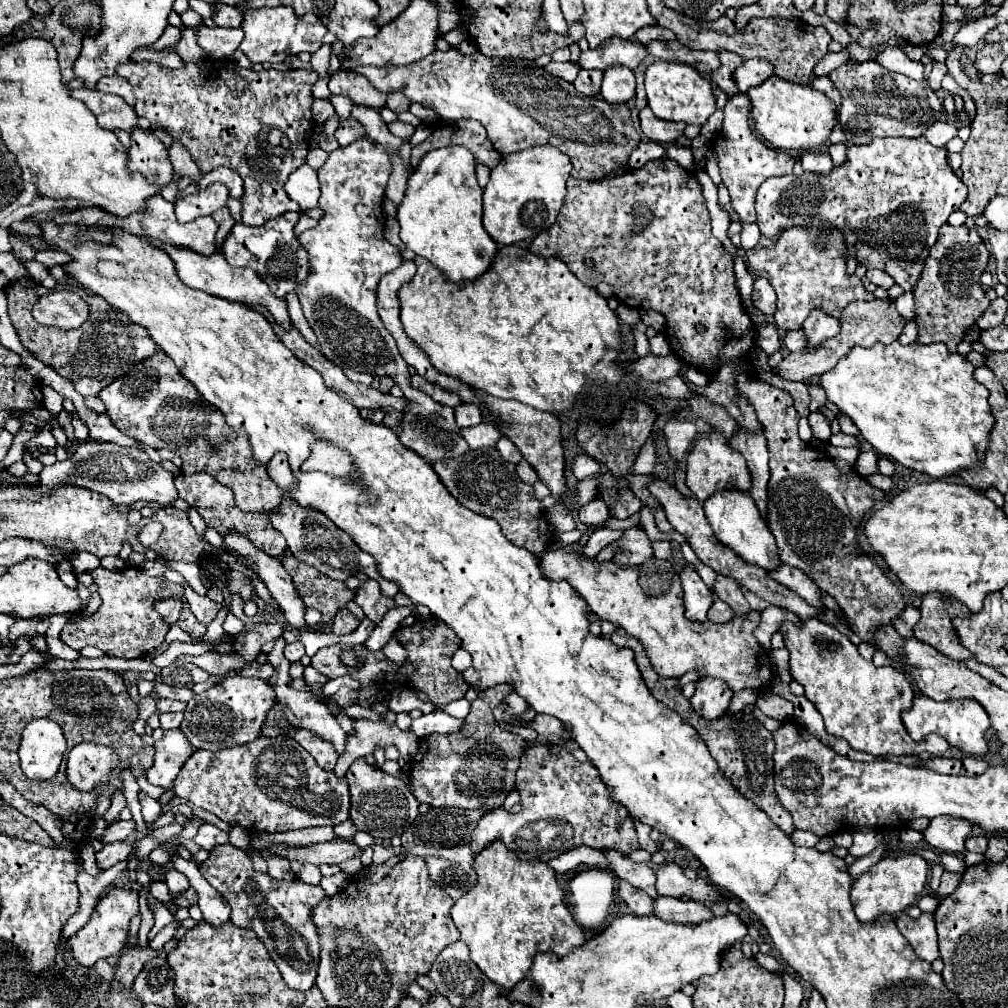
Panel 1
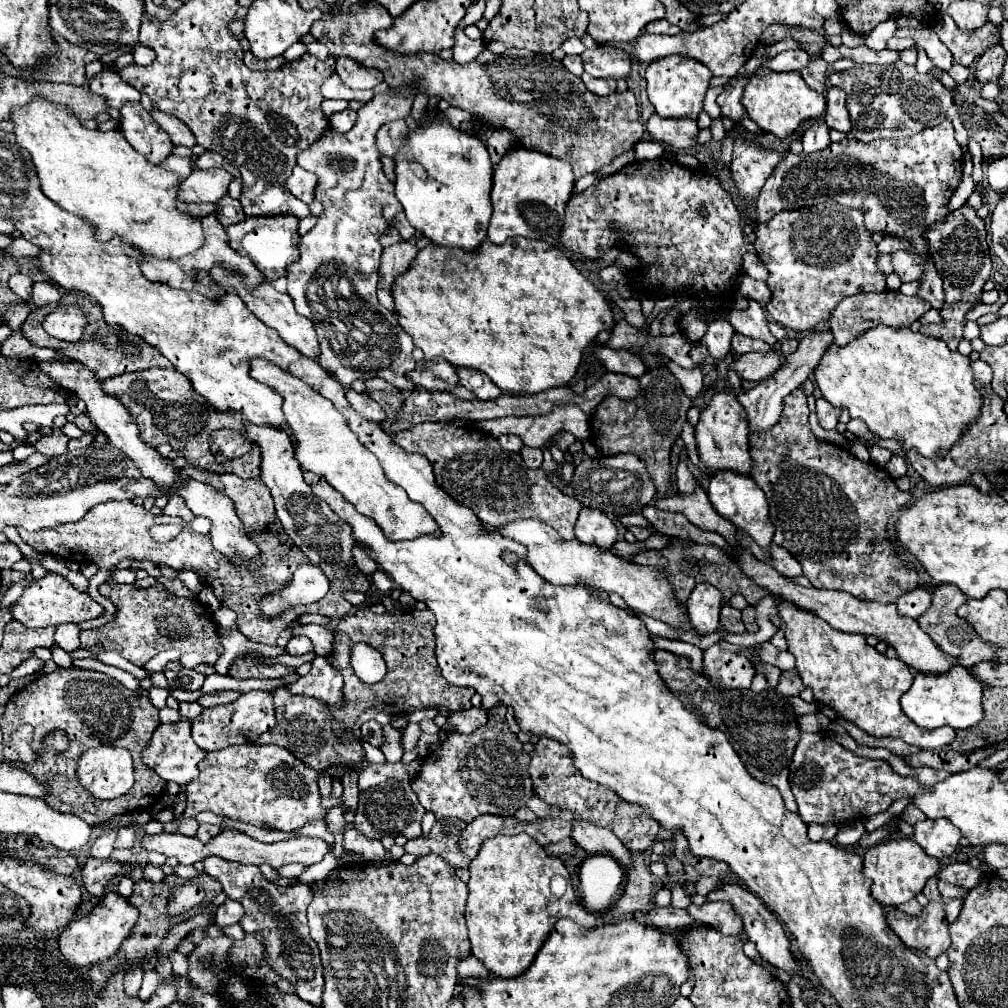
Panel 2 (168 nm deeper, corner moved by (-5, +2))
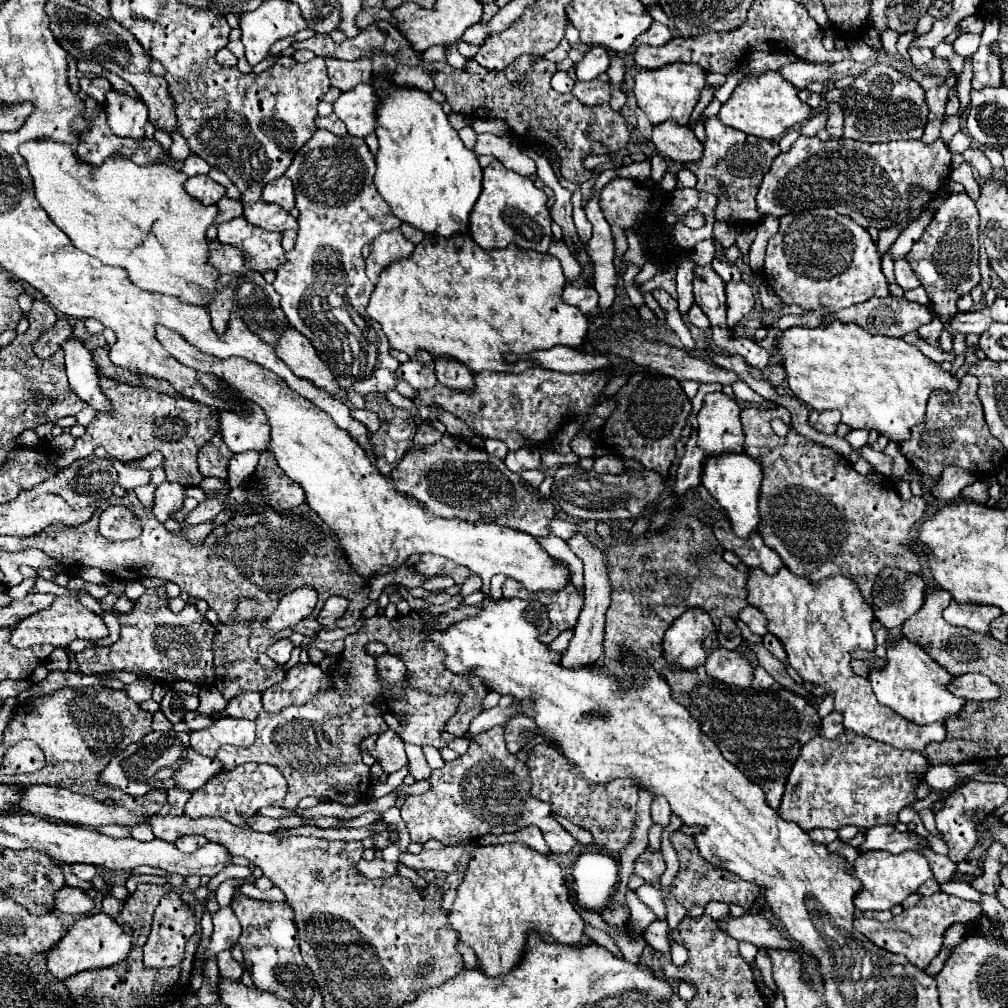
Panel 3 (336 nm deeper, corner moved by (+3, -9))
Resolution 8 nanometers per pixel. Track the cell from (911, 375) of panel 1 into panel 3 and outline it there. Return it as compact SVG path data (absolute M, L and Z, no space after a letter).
M832 320L826 328L788 328L784 336L778 340L780 354L784 356L782 366L788 374L788 384L792 394L810 406L812 410L840 410L842 424L850 430L864 428L876 430L880 436L886 436L892 442L904 442L912 436L912 428L922 424L926 418L926 402L932 392L944 390L954 392L960 380L950 372L942 370L940 364L932 362L924 354L920 354L914 346L906 344L902 338L888 338L888 336L872 336L864 332L856 324L840 324L840 320Z

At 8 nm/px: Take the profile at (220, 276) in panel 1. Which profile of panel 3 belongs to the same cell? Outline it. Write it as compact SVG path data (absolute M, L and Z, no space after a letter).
M284 328L284 336L280 336L280 344L276 344L274 350L296 376L310 380L330 394L338 392L336 378L332 376L328 366L320 360L318 352L312 348L306 336L302 336L294 328Z

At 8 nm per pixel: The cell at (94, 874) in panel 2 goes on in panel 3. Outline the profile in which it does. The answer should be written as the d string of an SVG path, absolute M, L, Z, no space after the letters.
M64 886L60 892L56 892L56 908L72 916L84 916L94 908L94 898L90 898L82 888Z

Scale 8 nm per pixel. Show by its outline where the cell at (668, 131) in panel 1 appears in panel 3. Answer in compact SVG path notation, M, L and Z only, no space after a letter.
M672 120L654 126L650 138L660 154L674 162L696 162L702 156L702 142L696 140L688 126L680 126Z

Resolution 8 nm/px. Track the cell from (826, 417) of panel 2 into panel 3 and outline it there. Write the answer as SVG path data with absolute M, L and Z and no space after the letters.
M828 410L828 412L810 412L810 424L818 432L824 434L834 434L836 426L840 424L840 412Z

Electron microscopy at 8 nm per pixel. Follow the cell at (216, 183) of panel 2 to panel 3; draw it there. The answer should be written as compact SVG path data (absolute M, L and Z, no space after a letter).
M192 176L186 180L184 190L194 198L200 200L204 206L216 204L222 196L224 196L224 186L216 184L214 180L210 180L208 176Z

